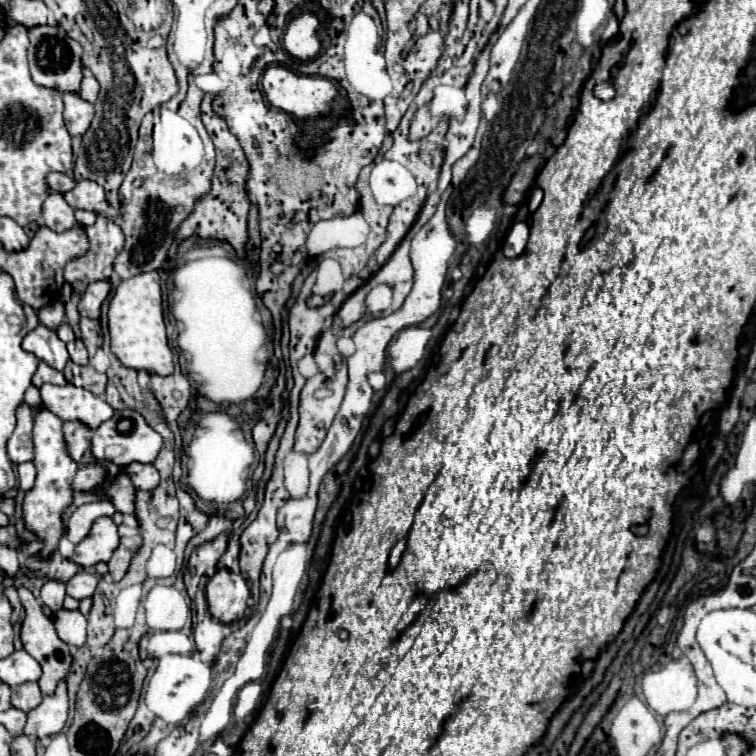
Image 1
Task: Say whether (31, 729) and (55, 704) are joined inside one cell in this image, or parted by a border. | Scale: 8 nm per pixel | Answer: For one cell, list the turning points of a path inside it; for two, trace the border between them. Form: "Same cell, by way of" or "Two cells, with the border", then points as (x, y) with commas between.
Same cell, by way of (41, 718)

